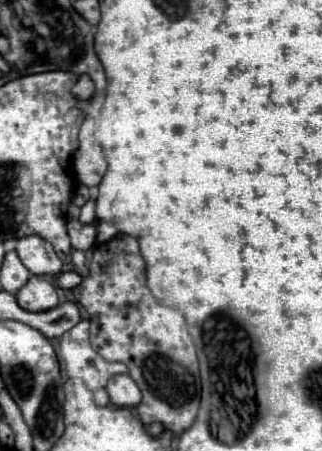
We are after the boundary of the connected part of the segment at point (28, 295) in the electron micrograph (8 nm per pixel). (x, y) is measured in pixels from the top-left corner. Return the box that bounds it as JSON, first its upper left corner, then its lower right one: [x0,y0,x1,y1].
[16,275,58,311]

